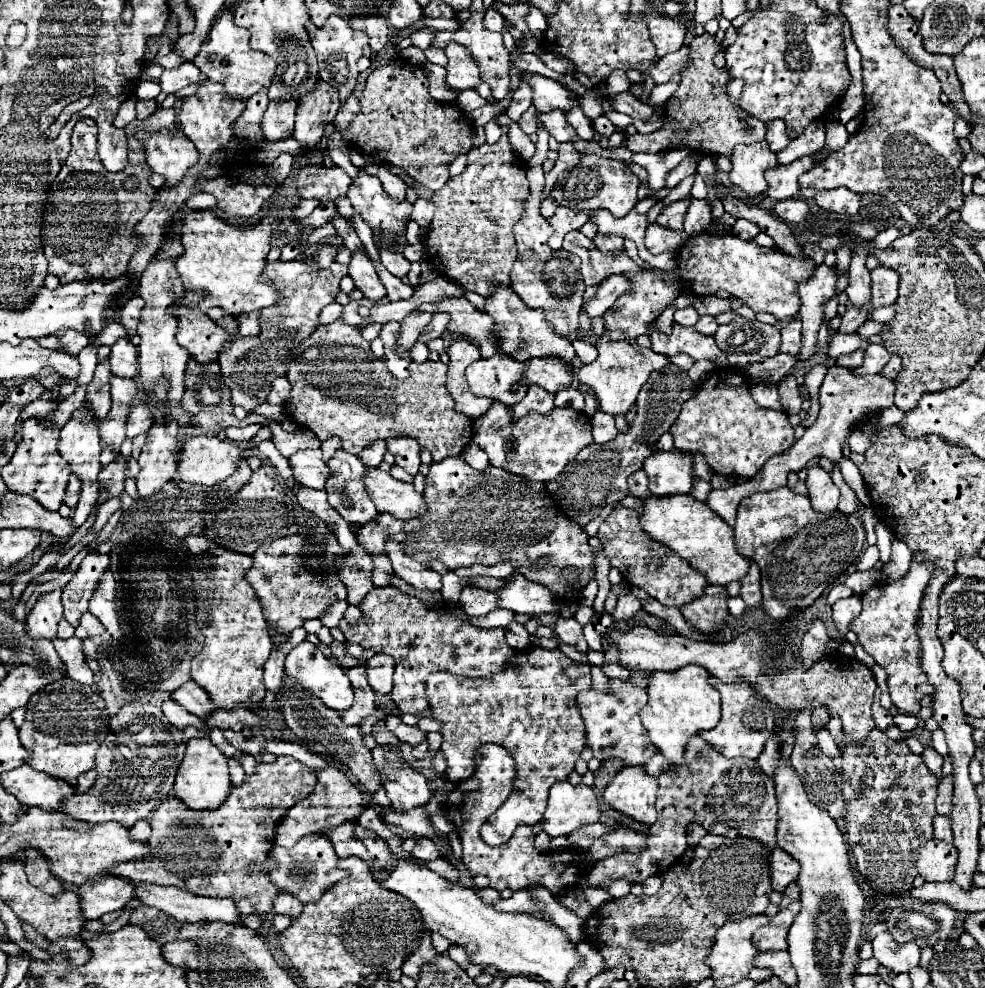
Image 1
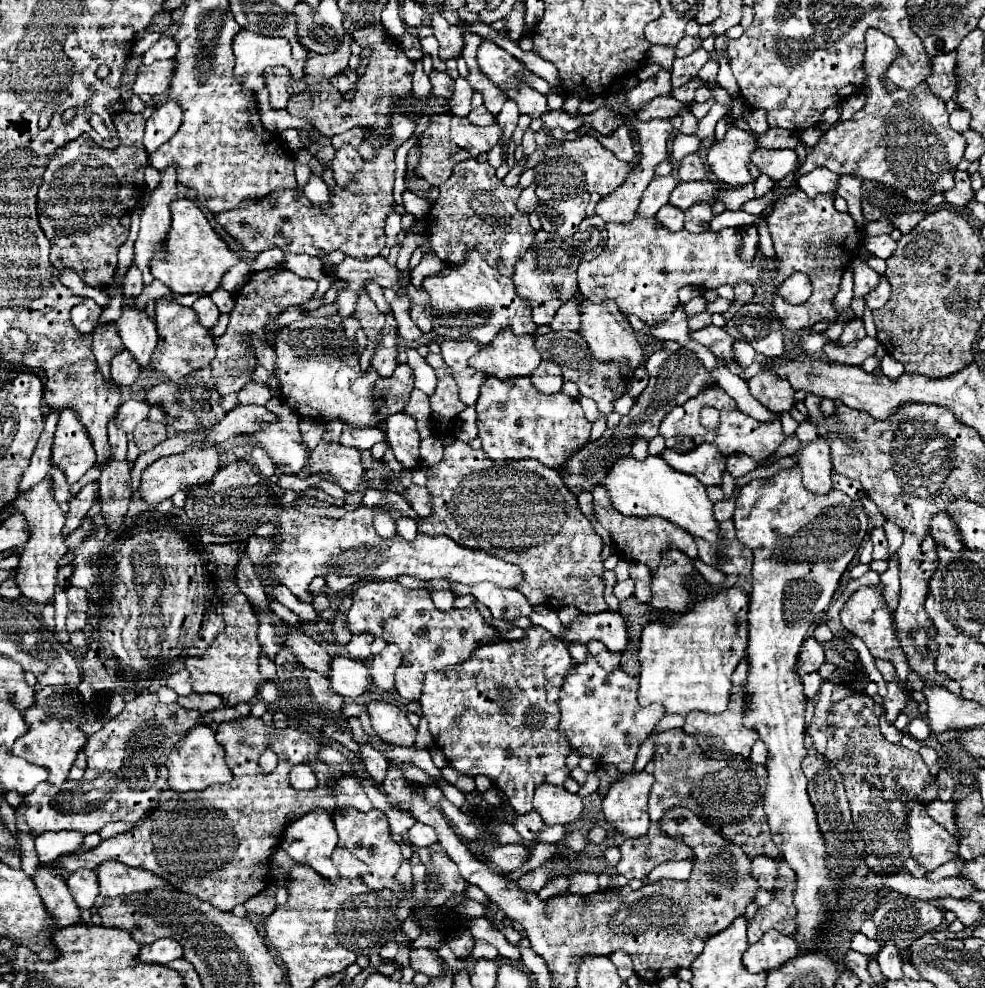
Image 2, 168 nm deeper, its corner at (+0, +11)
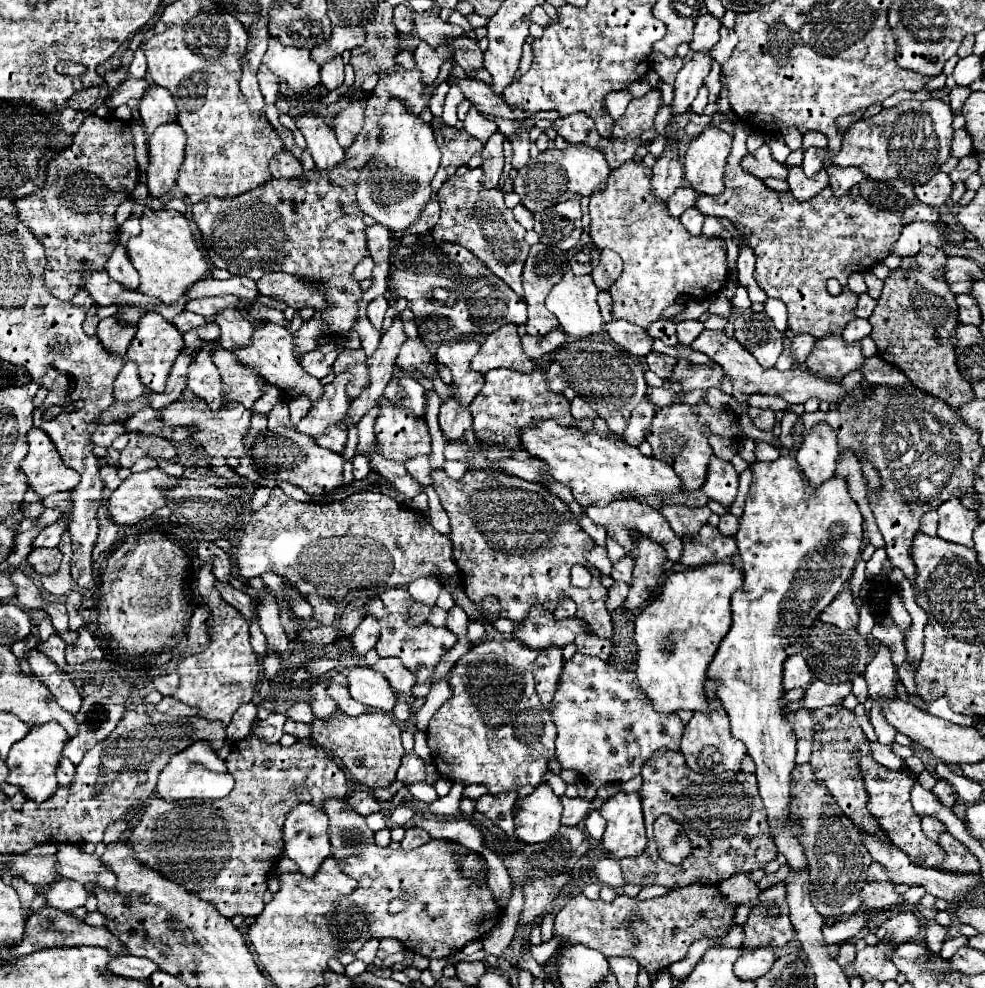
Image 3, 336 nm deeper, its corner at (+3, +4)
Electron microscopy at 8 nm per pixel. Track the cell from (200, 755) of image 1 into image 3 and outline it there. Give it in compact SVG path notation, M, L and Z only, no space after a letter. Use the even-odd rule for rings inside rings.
M199 740L197 744L191 744L183 752L171 756L169 764L159 774L157 792L163 800L175 802L185 798L223 798L233 790L233 776L225 768L225 760L217 756L217 752L211 748L207 740Z

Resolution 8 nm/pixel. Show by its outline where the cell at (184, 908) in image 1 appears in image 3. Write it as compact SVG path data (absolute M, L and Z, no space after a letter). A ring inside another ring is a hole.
M59 844L57 856L59 856L59 874L63 878L77 880L87 888L113 890L117 886L117 876L97 854L85 854L77 846Z

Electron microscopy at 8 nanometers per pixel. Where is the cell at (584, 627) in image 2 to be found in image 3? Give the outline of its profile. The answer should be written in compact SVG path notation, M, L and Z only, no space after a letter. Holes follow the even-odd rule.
M533 608L531 616L523 620L523 626L513 634L513 638L523 640L529 648L549 648L549 646L567 646L577 640L581 634L593 634L589 624L579 618L555 620L551 612L543 608Z

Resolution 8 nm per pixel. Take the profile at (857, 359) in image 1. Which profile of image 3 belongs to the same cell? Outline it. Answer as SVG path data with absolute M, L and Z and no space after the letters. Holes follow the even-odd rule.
M855 318L851 320L851 324L847 324L847 328L843 330L843 340L847 344L853 344L853 342L859 342L861 338L869 336L871 334L871 324L869 320L863 320L863 318Z

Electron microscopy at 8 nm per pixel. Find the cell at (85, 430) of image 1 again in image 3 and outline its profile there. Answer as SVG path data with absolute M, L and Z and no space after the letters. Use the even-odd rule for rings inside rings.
M31 428L29 436L29 454L21 464L21 470L27 476L29 486L41 496L47 498L53 492L73 490L79 484L81 476L77 470L63 464L53 440L41 428Z

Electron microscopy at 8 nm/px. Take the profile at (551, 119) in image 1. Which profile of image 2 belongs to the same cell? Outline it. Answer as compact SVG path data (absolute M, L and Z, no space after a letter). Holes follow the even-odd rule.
M498 85L508 99L512 99L514 103L518 103L518 109L520 113L526 113L530 115L532 119L538 119L542 117L544 113L548 113L548 107L546 107L546 97L526 85L522 85L522 89L510 89L508 85Z

